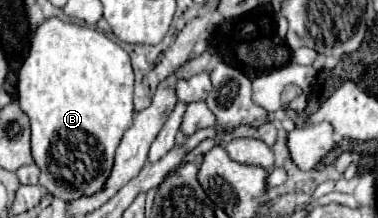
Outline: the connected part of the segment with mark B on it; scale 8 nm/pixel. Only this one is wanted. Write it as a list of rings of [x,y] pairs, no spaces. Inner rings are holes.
[[[51,18],[35,30],[31,50],[19,70],[17,98],[21,110],[31,118],[31,148],[41,170],[39,184],[45,192],[63,202],[101,192],[111,174],[121,136],[133,120],[133,68],[129,54],[95,28]]]

